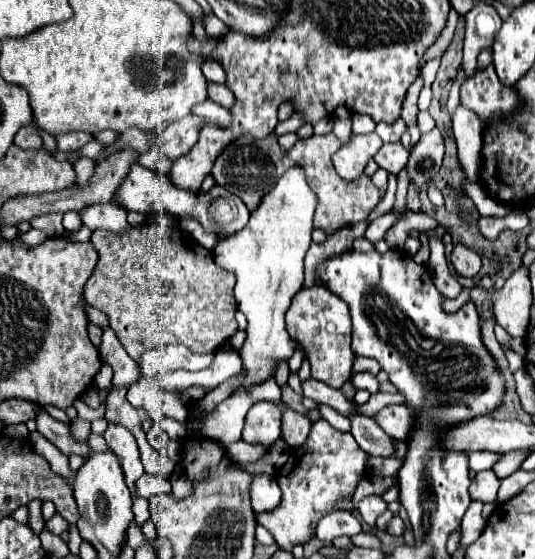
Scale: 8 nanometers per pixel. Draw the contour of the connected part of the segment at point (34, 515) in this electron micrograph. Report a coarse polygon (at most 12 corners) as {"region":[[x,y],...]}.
{"region":[[33,500],[28,526],[39,535],[45,525],[41,514],[42,501]]}

